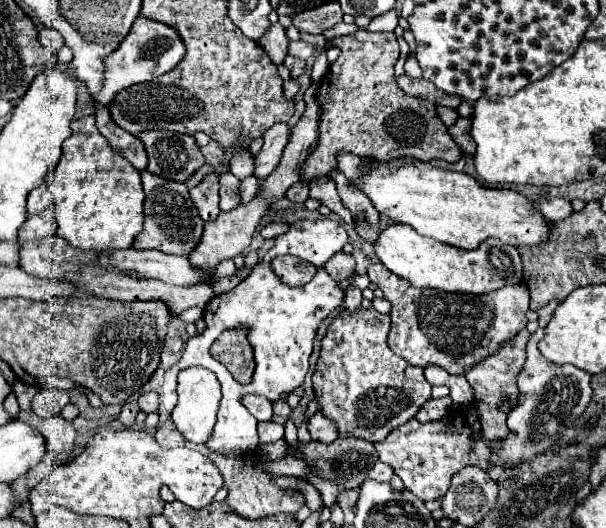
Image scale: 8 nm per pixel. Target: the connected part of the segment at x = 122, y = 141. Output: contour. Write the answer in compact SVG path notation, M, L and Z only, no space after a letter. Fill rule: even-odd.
M93 103L93 113L97 119L97 129L109 141L109 145L117 153L121 153L125 159L129 159L139 171L145 169L147 167L147 151L145 151L143 143L139 141L139 137L127 133L125 129L119 129L119 125L115 125L115 121L111 121L111 115L103 105Z

